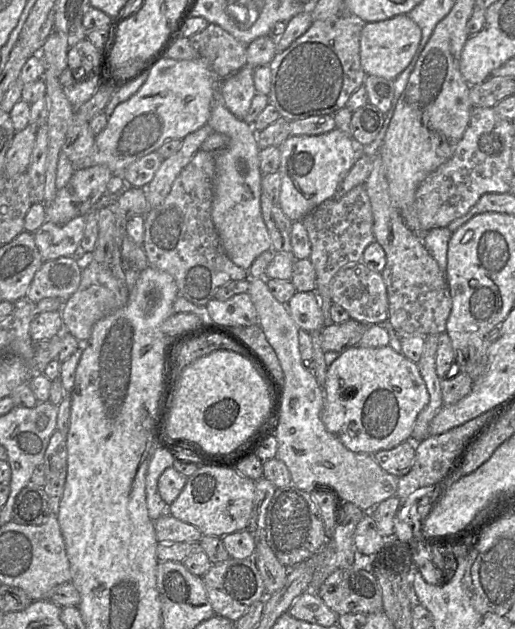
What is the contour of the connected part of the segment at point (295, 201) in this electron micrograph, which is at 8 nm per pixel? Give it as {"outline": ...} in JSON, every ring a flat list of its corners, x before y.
{"outline":[[335,128,321,135,295,135,279,147,281,176,279,207,292,221,300,221,335,192,359,157,359,147,352,137]]}

